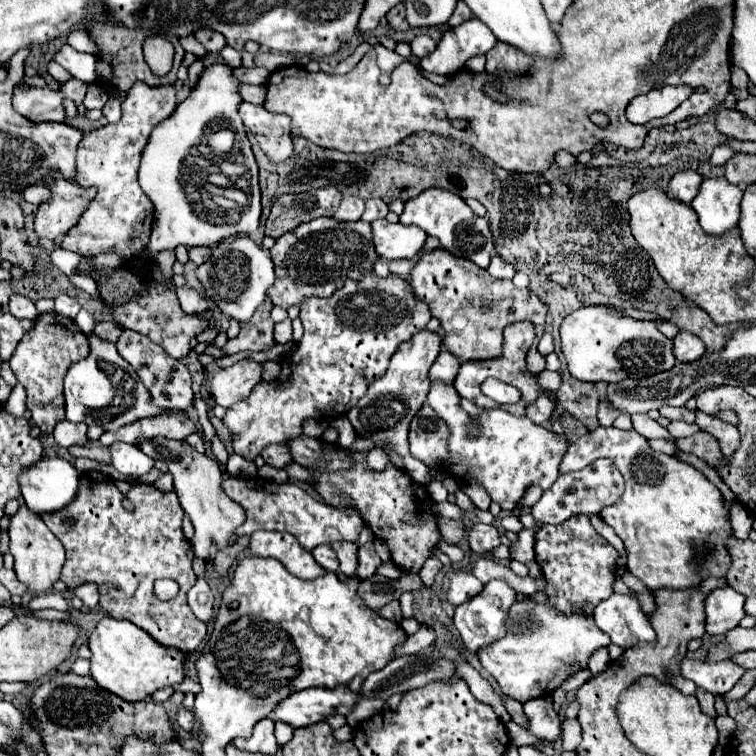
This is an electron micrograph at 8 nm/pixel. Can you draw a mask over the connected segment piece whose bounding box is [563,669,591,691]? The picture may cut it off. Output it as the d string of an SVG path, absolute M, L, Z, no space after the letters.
M589 669L579 671L579 673L571 675L571 679L567 679L567 683L563 683L563 689L565 689L565 691L577 691L589 677L591 677L591 671L589 671Z

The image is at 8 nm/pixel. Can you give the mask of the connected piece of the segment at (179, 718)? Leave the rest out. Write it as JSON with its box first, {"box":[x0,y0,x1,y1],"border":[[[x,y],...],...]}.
{"box":[175,707,195,731],"border":[[[181,707],[181,709],[177,711],[177,715],[175,715],[175,721],[177,721],[177,725],[181,725],[185,731],[191,731],[193,725],[195,725],[195,715],[193,715],[193,711]]]}

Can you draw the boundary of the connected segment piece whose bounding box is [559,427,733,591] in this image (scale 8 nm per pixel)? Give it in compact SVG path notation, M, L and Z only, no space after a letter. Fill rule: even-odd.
M599 427L595 431L589 431L581 439L573 441L567 449L567 457L561 461L561 473L577 471L589 465L591 461L599 457L609 457L615 461L617 469L625 477L625 493L615 505L605 507L599 515L601 519L615 529L615 533L623 539L625 549L629 553L627 567L629 571L641 579L649 589L691 589L701 585L707 577L725 579L727 571L731 567L731 557L727 551L727 539L733 537L731 521L729 521L729 509L725 507L725 499L721 491L709 483L709 479L697 471L695 467L665 455L657 453L649 447L647 439L639 435L635 429L621 431L615 427ZM695 559L703 559L701 565L695 565Z

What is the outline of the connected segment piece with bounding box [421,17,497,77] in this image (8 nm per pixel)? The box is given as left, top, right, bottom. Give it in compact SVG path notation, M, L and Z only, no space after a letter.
M469 19L467 23L461 23L457 29L445 31L441 43L437 49L423 57L423 69L437 75L455 75L463 69L465 61L475 55L485 55L495 47L497 37L491 29L479 19Z

